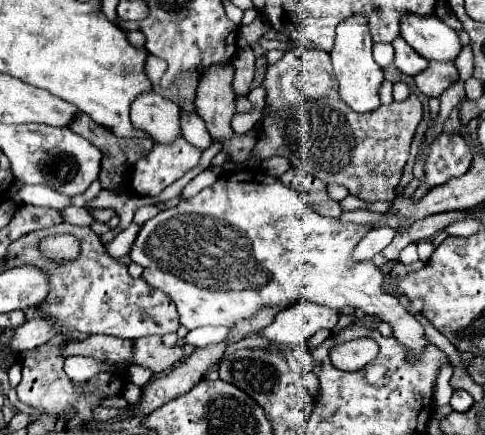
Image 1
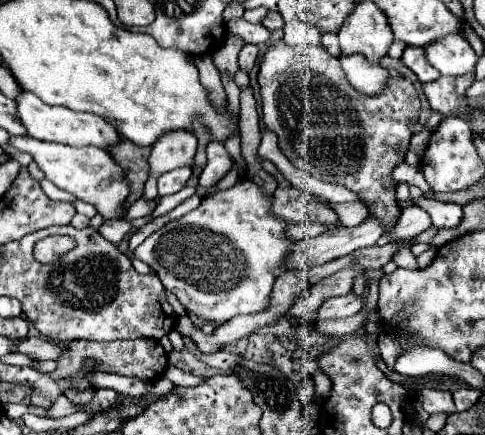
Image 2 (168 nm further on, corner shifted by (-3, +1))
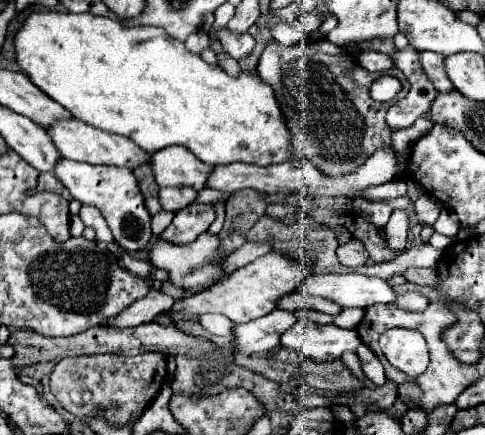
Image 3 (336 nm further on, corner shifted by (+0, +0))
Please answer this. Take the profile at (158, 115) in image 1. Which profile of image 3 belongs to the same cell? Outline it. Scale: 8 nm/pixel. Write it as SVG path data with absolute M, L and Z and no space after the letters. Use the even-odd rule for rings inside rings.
M181 146L155 152L151 166L159 188L191 186L197 192L207 186L207 178L213 172L211 166L201 164L201 160L197 160L187 148Z

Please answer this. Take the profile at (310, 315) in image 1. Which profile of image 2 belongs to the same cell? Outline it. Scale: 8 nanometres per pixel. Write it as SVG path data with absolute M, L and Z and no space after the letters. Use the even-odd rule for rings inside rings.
M348 293L348 295L342 295L342 297L332 297L332 299L328 299L320 305L320 311L318 311L316 319L352 317L360 311L360 307L362 307L362 299L356 297L354 293Z

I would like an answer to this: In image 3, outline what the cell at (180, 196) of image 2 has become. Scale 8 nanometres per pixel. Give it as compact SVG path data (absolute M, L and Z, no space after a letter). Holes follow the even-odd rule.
M35 12L17 32L15 52L19 66L31 82L75 118L105 132L127 136L149 154L179 144L211 166L233 162L269 166L294 157L291 132L275 100L275 92L257 72L243 70L239 76L229 76L221 66L207 64L199 54L189 52L183 42L169 38L169 34L157 26L129 28L117 20L93 14Z

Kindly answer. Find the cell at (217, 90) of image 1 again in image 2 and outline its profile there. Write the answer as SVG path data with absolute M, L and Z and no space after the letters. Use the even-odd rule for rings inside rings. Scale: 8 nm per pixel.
M226 35L224 43L212 55L214 65L218 67L218 71L224 71L230 77L234 77L238 73L238 53L240 53L242 47L244 47L242 39L238 39L234 35Z

